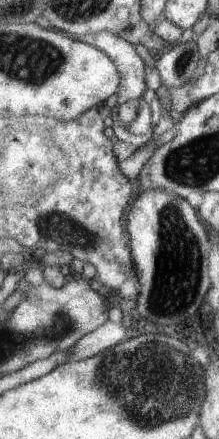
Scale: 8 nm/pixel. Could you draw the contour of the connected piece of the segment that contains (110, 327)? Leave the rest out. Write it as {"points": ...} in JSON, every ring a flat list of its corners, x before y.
{"points":[[107,321,103,326,97,328,96,331,79,340,76,346,73,347,73,354,69,356,69,360,66,362,93,358,93,356,97,356,101,352,115,348,124,340,125,330,123,324]]}

